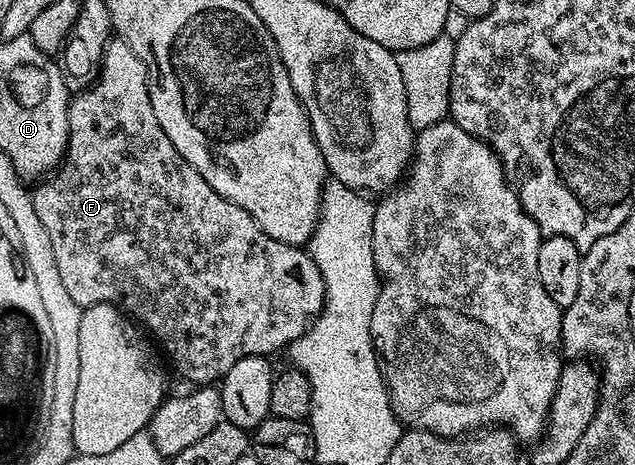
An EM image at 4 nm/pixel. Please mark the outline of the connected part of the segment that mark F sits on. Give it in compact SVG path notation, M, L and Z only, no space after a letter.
M110 40L105 48L101 74L97 80L87 89L80 90L69 103L69 142L65 148L65 158L61 160L52 175L36 182L32 190L35 212L38 213L47 236L51 238L51 248L55 255L55 263L59 266L59 275L63 279L63 287L71 294L71 299L83 307L92 307L101 303L116 305L124 311L134 322L142 321L144 332L159 346L160 352L169 356L173 369L181 377L186 377L197 387L205 387L210 383L220 382L222 377L239 363L244 357L263 357L274 355L280 351L288 350L295 339L299 339L309 330L313 319L321 313L325 305L325 284L323 275L319 275L319 267L315 267L312 257L304 248L287 243L279 243L279 239L271 239L235 203L223 199L209 186L207 179L191 167L175 151L175 143L167 139L163 127L159 127L159 119L155 119L155 107L151 107L151 95L149 94L149 74L145 71L143 59L131 51L131 47L123 40Z

